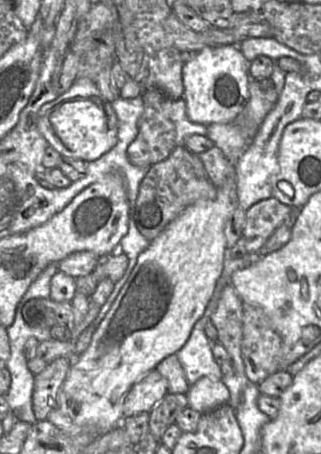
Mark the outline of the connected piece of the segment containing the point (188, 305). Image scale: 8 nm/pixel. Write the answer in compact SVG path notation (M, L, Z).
M237 183L235 187L217 187L215 199L202 199L188 206L176 219L170 222L167 227L150 242L146 250L138 256L135 267L130 273L126 283L123 285L119 294L115 298L111 308L104 319L96 328L92 335L88 348L76 359L70 359L70 369L66 378L60 386L57 394L56 405L49 412L47 421L58 427L61 431L69 435L79 435L89 433L95 438L106 434L115 426L119 425L123 419L123 402L131 386L143 375L156 368L164 358L171 354L176 354L188 340L196 322L204 315L206 307L213 296L218 279L221 277L224 268L224 253L227 248L224 227L227 220L234 213L238 206Z

